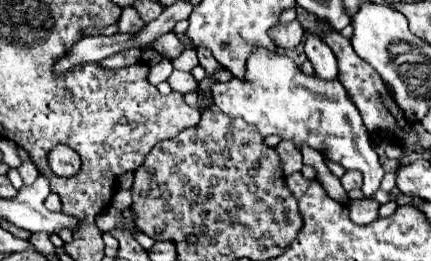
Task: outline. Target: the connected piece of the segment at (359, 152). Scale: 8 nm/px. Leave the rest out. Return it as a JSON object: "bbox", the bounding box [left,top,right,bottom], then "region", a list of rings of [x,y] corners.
{"bbox":[211,48,385,198],"region":[[[255,48],[255,52],[251,52],[249,60],[247,60],[247,70],[245,70],[245,78],[239,80],[237,76],[233,76],[227,82],[219,82],[211,86],[213,92],[213,102],[215,106],[227,114],[227,116],[239,116],[243,118],[247,124],[257,126],[257,130],[261,132],[261,136],[279,136],[281,140],[291,140],[297,144],[297,148],[301,148],[303,144],[315,148],[325,160],[337,162],[341,166],[345,166],[345,170],[359,170],[363,172],[363,194],[365,198],[371,198],[373,192],[379,188],[385,170],[379,162],[379,156],[373,148],[373,142],[369,138],[367,128],[363,128],[363,120],[359,116],[359,110],[355,108],[355,104],[349,100],[347,90],[343,88],[343,84],[339,80],[319,80],[315,74],[303,74],[301,68],[285,54],[277,52],[277,50],[269,50],[269,48]]]}

